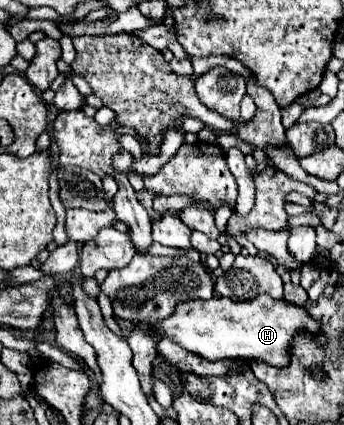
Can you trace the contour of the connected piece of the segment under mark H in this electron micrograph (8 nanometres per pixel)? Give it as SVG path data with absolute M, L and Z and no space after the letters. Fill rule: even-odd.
M258 295L248 301L232 301L228 297L212 297L208 301L188 299L174 307L174 313L162 321L150 325L152 337L166 337L176 345L192 351L208 361L222 359L258 359L274 367L286 367L290 361L290 343L298 329L306 329L318 337L318 343L326 345L326 337L318 333L316 323L302 307L274 301L270 295Z

